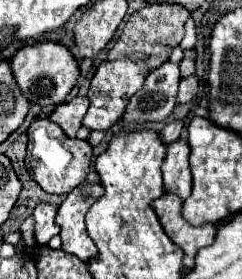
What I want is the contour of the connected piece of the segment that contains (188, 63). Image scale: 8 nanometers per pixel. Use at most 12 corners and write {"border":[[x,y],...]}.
{"border":[[185,52],[179,68],[183,78],[195,74],[195,52]]}

